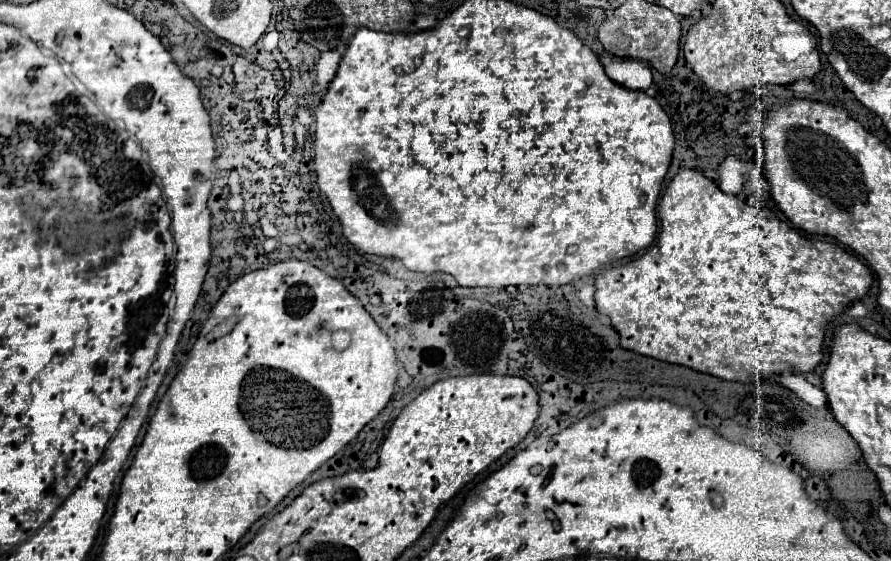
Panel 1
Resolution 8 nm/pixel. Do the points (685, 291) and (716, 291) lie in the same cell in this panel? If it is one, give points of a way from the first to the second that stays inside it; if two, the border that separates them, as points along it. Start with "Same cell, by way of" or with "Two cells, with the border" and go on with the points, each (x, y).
Same cell, by way of (700, 290)

